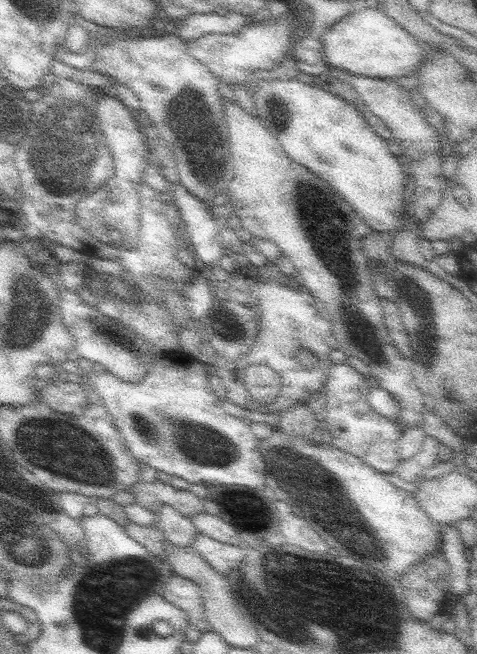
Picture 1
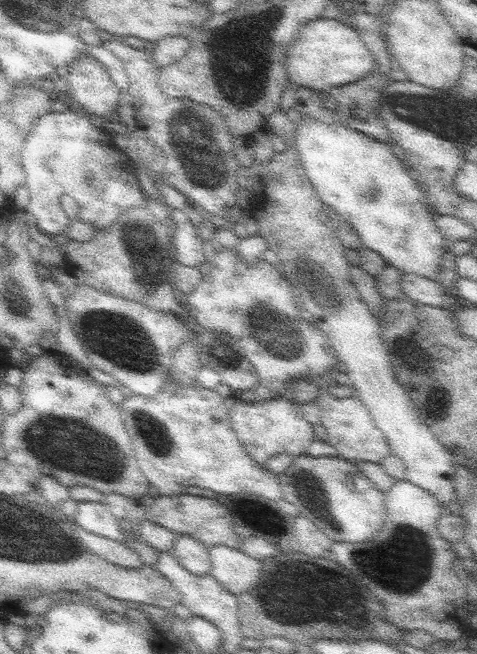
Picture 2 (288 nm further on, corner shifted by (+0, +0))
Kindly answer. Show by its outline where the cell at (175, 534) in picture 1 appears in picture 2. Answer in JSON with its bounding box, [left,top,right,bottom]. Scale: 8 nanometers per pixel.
[173,534,211,576]

